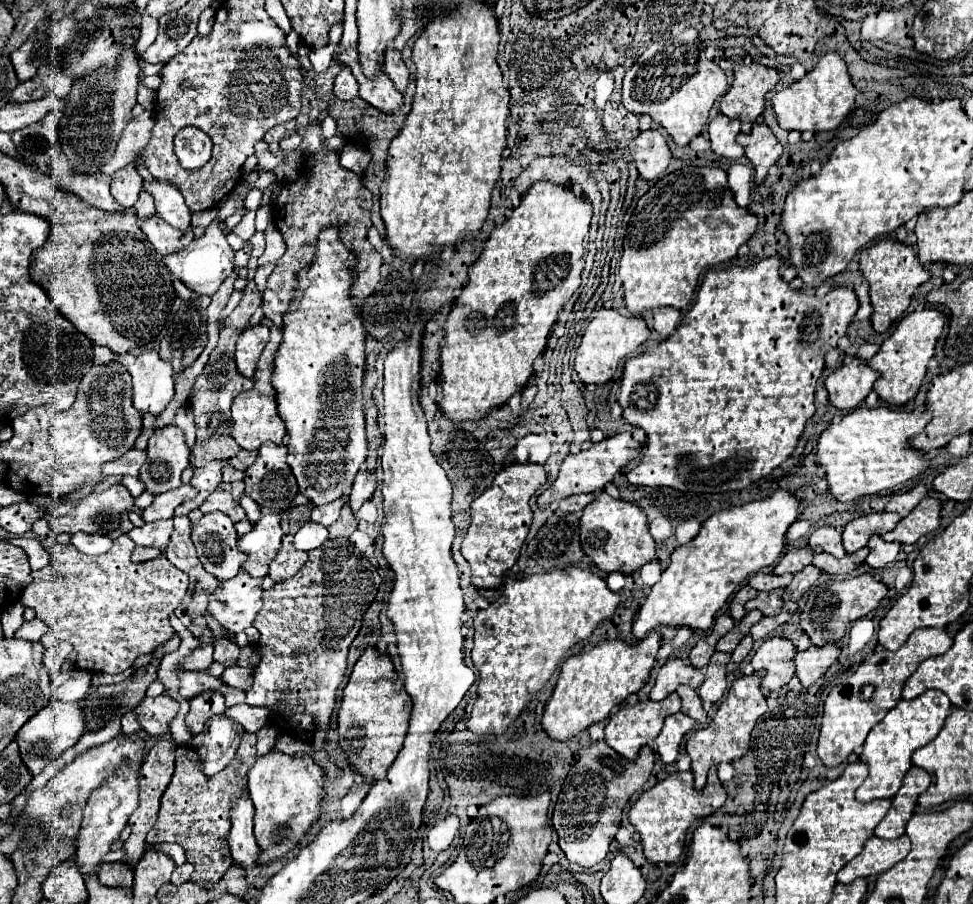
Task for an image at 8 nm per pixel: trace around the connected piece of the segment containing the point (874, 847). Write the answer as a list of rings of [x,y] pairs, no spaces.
[[[906,835],[892,841],[870,837],[862,853],[838,871],[838,883],[852,883],[858,877],[884,873],[886,869],[902,861],[908,855],[908,851],[910,851],[910,839]]]

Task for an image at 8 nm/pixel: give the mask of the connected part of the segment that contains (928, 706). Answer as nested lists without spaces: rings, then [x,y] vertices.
[[[924,691],[916,699],[900,699],[898,705],[886,713],[886,717],[872,727],[872,731],[866,737],[862,759],[870,767],[868,779],[856,789],[858,801],[872,801],[872,799],[892,799],[906,775],[906,771],[912,767],[910,755],[914,749],[924,747],[930,743],[938,731],[944,725],[944,719],[950,715],[950,699],[942,691]]]

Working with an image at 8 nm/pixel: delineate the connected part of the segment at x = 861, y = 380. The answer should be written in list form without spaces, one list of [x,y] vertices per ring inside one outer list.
[[[852,357],[826,377],[828,399],[838,409],[854,409],[866,399],[878,377],[880,373],[874,371],[868,361]]]

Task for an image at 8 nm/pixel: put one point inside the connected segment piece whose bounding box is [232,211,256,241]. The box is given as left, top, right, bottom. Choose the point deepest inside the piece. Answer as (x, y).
(245, 229)

